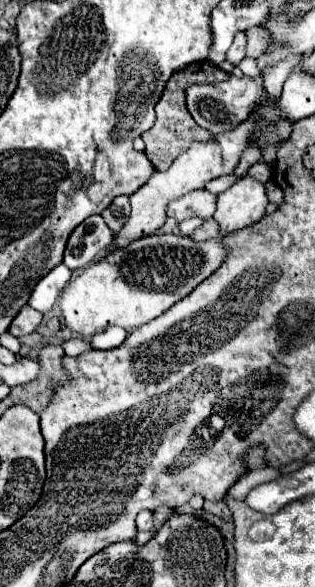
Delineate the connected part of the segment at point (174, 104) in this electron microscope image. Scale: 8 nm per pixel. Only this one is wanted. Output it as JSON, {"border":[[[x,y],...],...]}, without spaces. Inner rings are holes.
{"border":[[[197,61],[197,63],[191,63],[187,65],[185,69],[177,71],[171,75],[171,79],[165,83],[165,89],[163,89],[163,95],[159,99],[159,103],[155,105],[155,111],[157,111],[157,121],[155,125],[145,131],[141,137],[145,141],[145,155],[149,157],[149,161],[153,163],[155,169],[163,171],[167,169],[175,157],[179,153],[183,153],[183,149],[187,149],[187,145],[191,145],[193,141],[207,141],[211,139],[213,135],[199,127],[193,117],[187,113],[187,107],[185,107],[185,101],[183,101],[183,93],[187,89],[187,85],[193,85],[193,83],[215,83],[215,81],[225,81],[229,75],[225,71],[221,71],[217,65],[213,65],[211,61]]]}

